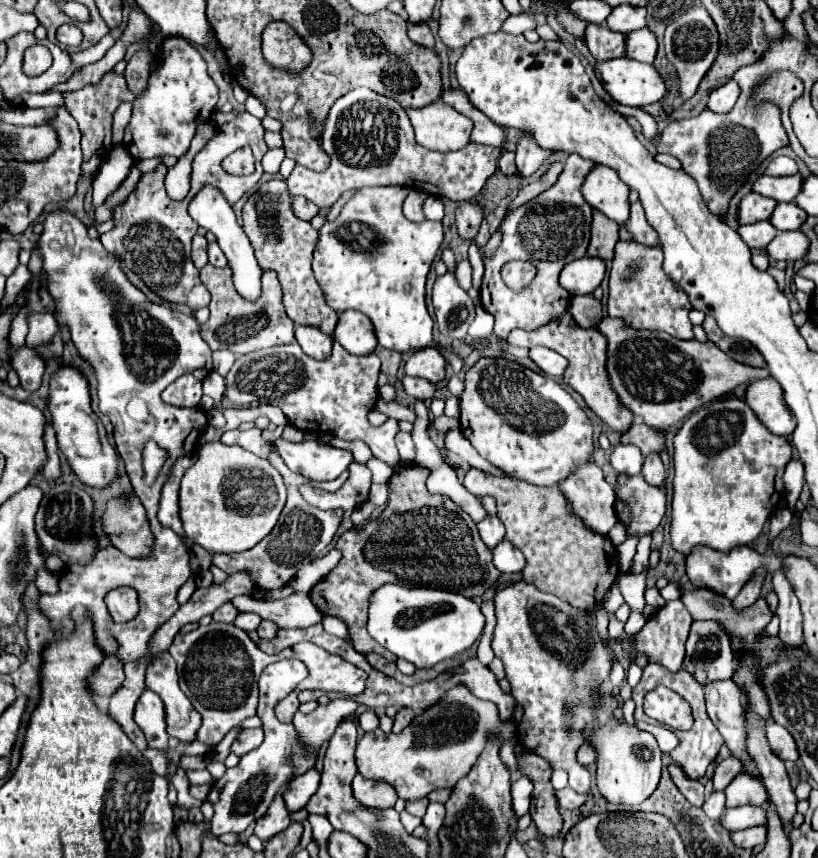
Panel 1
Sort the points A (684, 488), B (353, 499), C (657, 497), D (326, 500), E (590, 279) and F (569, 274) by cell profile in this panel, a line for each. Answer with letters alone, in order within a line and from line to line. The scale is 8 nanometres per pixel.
A
B D
C
E F

